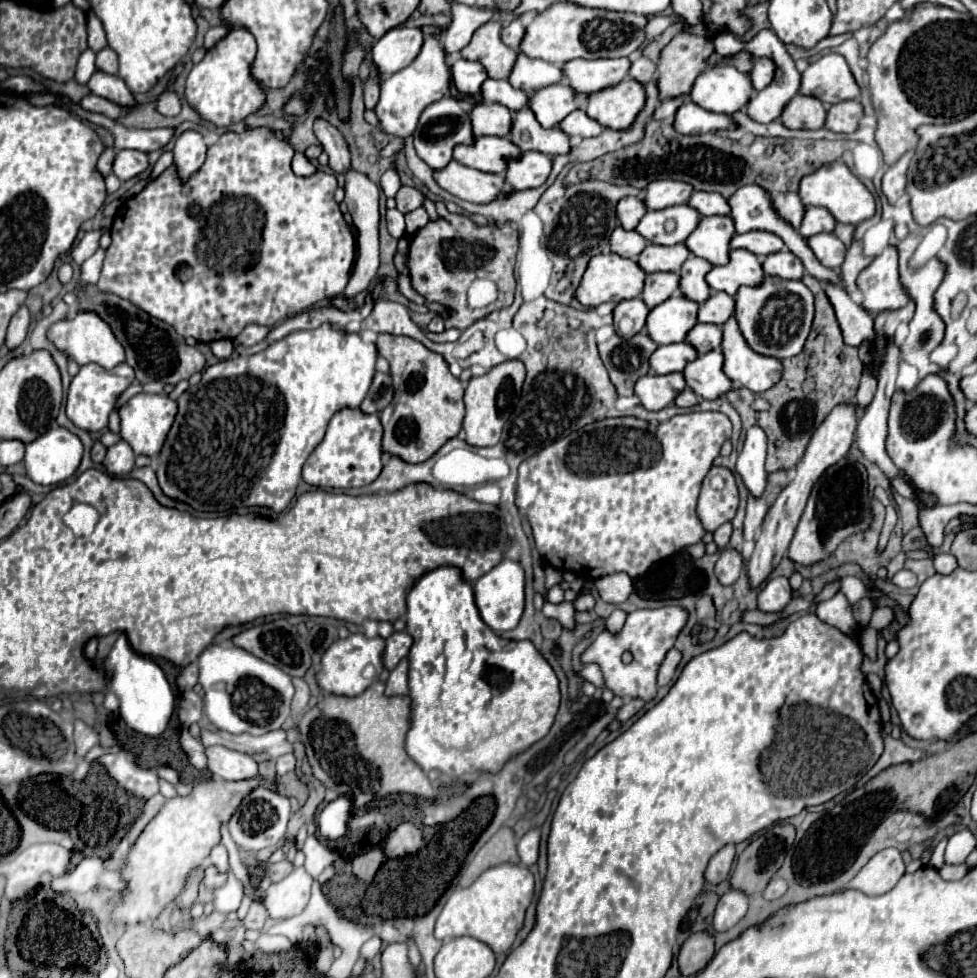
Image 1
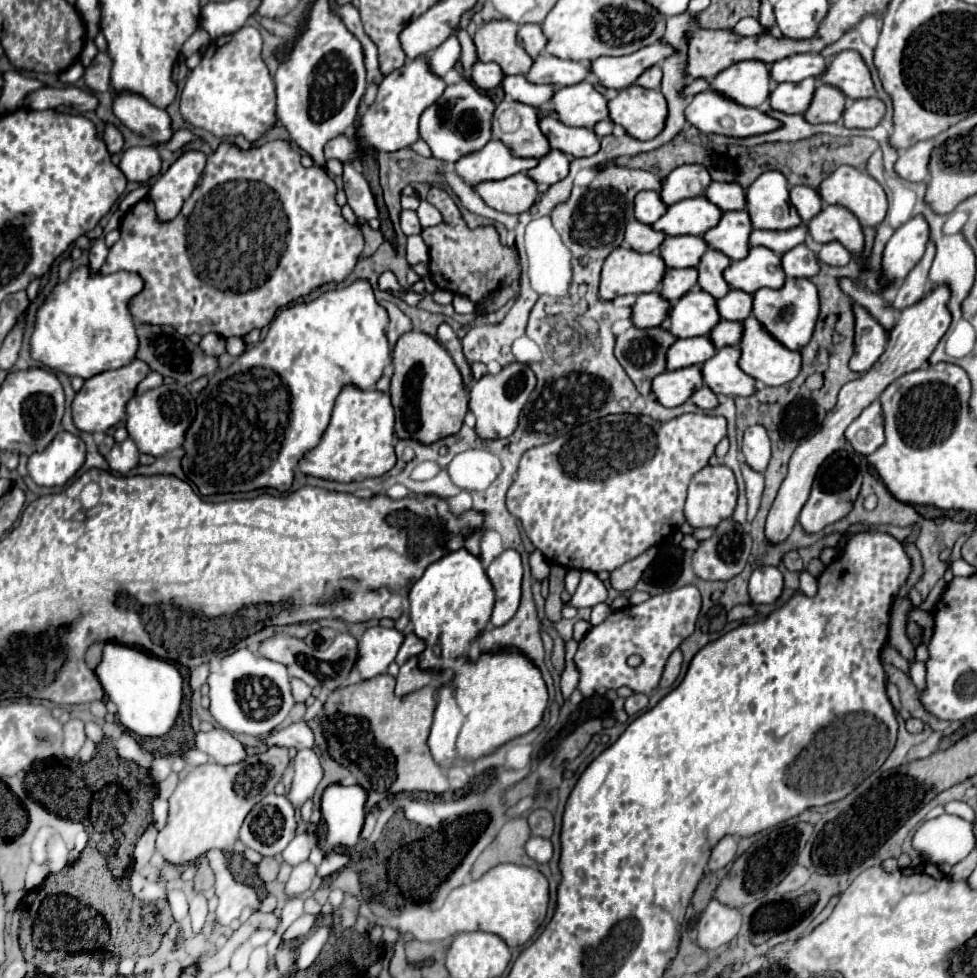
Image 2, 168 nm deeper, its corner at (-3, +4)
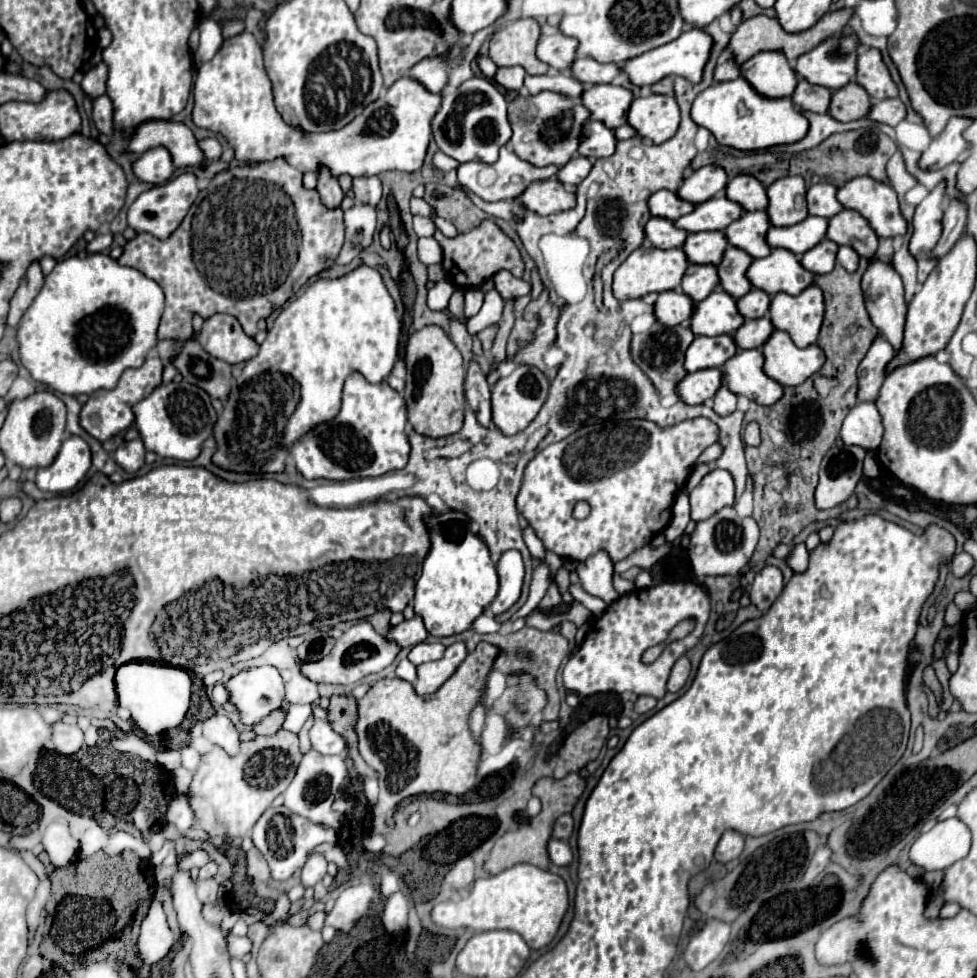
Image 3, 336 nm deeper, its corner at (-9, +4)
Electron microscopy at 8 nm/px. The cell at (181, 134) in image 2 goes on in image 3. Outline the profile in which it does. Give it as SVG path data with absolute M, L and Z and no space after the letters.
M208 137L208 139L198 141L198 147L202 149L202 153L204 153L204 157L206 157L208 161L218 159L218 157L222 155L222 145L220 145L220 141L214 139L214 137Z

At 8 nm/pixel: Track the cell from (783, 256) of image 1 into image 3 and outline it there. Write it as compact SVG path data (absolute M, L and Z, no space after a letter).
M824 239L816 247L806 251L800 257L800 263L802 263L802 267L806 267L806 271L810 271L814 275L824 275L824 273L830 273L834 269L836 251L838 251L838 245Z

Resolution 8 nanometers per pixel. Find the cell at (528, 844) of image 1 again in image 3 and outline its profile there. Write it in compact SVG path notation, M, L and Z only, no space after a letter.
M550 839L548 855L554 865L568 865L572 861L572 851L570 851L568 843L560 841L560 839Z

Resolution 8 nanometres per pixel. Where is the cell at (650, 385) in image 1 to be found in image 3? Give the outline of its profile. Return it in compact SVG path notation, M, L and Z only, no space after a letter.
M706 369L688 373L676 387L676 393L686 405L698 405L706 399L712 399L718 387L722 385L722 371L720 369Z

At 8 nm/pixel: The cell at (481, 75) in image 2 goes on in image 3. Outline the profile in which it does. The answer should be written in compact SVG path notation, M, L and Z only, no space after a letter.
M500 67L494 75L494 81L498 85L502 85L504 89L514 89L518 91L522 87L522 81L524 81L524 75L526 71L522 67Z

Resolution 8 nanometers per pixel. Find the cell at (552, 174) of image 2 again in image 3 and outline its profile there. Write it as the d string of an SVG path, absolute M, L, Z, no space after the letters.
M574 157L570 159L570 163L566 163L566 167L558 169L558 181L566 187L576 187L592 169L592 161L586 157Z

